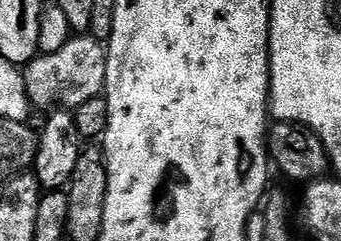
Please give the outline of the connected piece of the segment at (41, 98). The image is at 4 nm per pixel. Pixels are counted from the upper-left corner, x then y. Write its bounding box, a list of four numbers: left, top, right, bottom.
[23,33,109,109]

